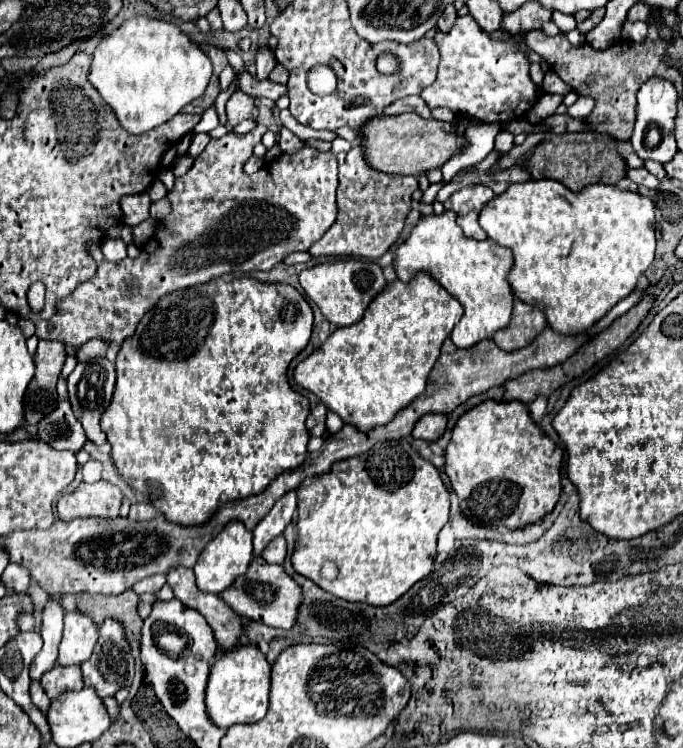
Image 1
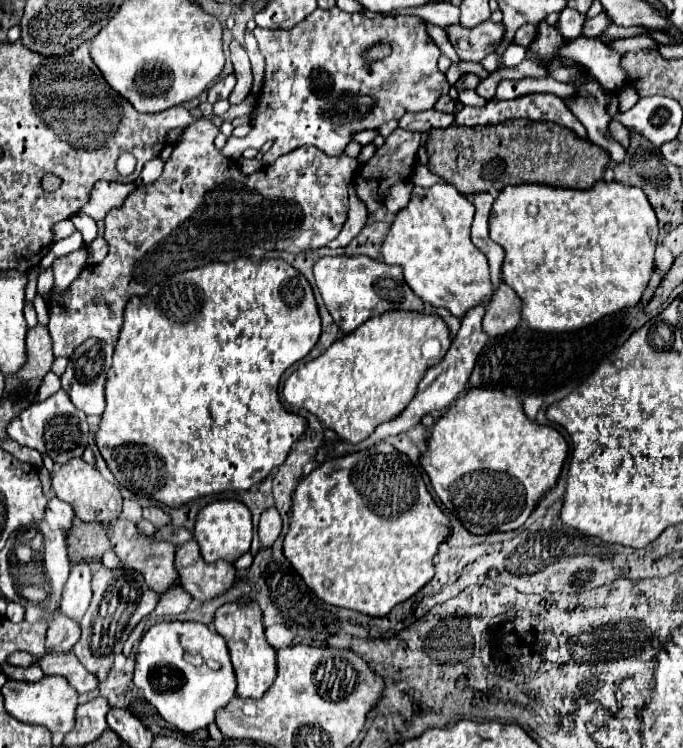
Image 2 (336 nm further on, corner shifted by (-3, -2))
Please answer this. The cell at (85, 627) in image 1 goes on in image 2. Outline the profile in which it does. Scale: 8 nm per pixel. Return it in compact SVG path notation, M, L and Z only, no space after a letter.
M86 562L74 564L70 570L70 578L64 584L64 592L60 600L62 614L70 616L72 620L82 620L92 598L90 582L92 582L92 568Z

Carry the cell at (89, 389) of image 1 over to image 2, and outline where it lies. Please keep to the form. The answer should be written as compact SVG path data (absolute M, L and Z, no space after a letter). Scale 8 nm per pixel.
M88 338L68 358L68 366L62 376L62 388L68 392L70 400L78 410L84 410L86 414L96 414L96 416L104 412L106 408L104 382L106 382L106 370L110 370L110 364L112 364L112 352L114 352L112 344L98 338Z

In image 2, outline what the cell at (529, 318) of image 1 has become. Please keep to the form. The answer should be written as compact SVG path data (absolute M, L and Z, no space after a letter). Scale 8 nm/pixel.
M502 282L494 292L494 300L490 300L490 304L486 306L486 314L482 320L484 332L494 338L514 330L520 322L520 306L522 302L516 292Z

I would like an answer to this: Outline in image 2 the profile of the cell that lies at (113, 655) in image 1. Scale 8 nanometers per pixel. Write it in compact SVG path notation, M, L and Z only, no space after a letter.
M100 566L98 570L94 570L92 590L94 590L94 596L92 596L90 608L80 622L82 636L72 650L78 656L78 660L86 666L86 670L94 674L102 666L104 668L112 666L114 656L122 652L122 646L128 640L134 626L156 608L158 594L154 594L146 586L146 582L142 580L142 576L138 576L138 572L130 572L130 568L110 570L106 566Z

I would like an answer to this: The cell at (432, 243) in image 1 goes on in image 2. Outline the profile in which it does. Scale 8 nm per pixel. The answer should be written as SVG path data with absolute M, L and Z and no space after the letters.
M446 182L430 188L416 186L408 206L396 212L380 250L386 264L402 266L404 278L416 296L426 304L448 308L458 318L476 304L488 302L494 294L488 260L470 240L472 218L474 204L454 186Z

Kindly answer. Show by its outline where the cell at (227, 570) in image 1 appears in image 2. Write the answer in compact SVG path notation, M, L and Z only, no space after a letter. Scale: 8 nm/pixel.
M240 500L210 502L196 516L194 538L200 544L200 552L206 562L216 562L216 560L236 562L242 554L246 554L250 550L250 542L252 542L250 510Z

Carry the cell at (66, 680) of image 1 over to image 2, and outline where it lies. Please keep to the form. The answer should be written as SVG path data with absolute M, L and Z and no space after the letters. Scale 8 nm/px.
M58 612L48 628L46 650L48 652L68 652L78 642L78 636L80 636L80 624Z

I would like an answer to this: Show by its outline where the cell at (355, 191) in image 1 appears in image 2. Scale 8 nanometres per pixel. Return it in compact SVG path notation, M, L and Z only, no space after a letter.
M396 128L388 138L386 138L386 144L382 148L376 150L376 154L360 166L360 170L356 172L356 190L358 190L358 196L360 200L368 206L368 212L374 214L374 210L378 210L380 206L384 206L384 198L388 194L388 190L396 184L396 182L404 182L404 180L410 180L412 172L414 172L414 166L416 166L416 152L421 145L421 133L411 132L408 130L402 130L402 128Z

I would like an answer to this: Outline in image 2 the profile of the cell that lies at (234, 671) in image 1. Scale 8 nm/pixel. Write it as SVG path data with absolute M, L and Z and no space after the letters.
M254 600L246 604L240 602L224 604L214 614L214 628L220 636L224 636L230 650L232 666L238 680L236 694L240 698L260 698L276 678L276 650L266 642L262 610L258 608L258 604L254 604Z

